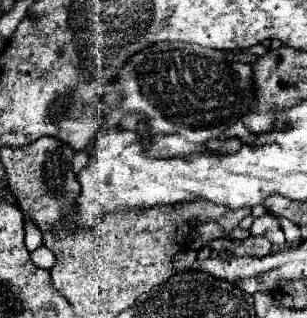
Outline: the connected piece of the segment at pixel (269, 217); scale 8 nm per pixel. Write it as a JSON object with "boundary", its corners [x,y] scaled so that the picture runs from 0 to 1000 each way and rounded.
{"boundary":[[[863,673],[850,686],[831,686],[831,698],[824,698],[811,730],[818,730],[818,742],[857,742],[876,723],[909,723],[909,717],[915,717],[909,711],[909,686],[889,679],[889,673]]]}

